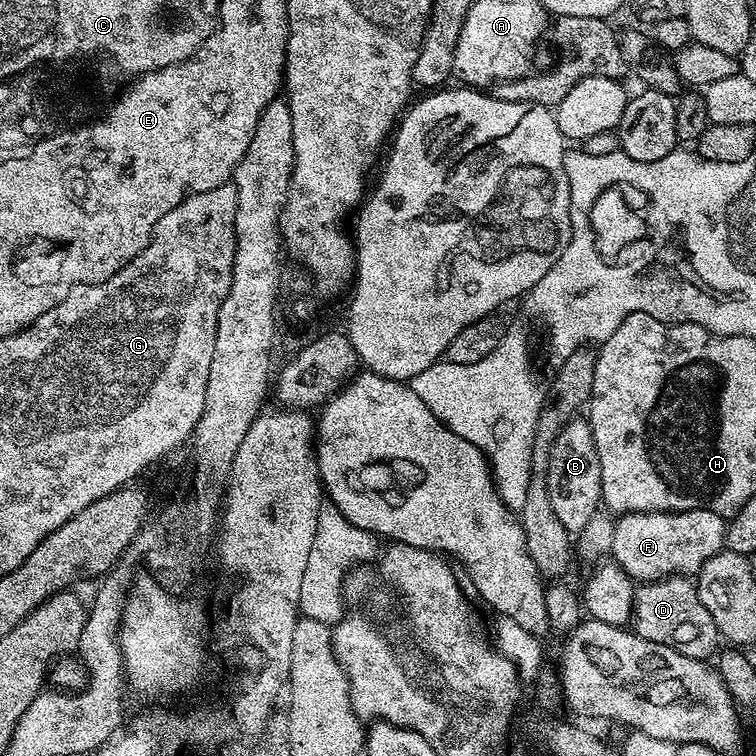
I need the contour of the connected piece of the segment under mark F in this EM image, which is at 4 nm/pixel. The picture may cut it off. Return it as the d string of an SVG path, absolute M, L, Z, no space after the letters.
M701 508L689 512L626 512L616 520L614 546L610 556L636 582L662 580L673 574L695 574L714 554L724 548L725 527L725 517Z

